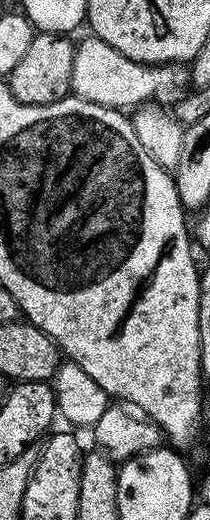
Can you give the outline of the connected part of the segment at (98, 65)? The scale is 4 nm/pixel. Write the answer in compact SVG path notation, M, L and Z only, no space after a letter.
M91 34L87 39L78 41L75 47L71 92L94 104L133 108L154 99L157 92L167 89L175 78L173 72L174 69L166 65L135 63Z

